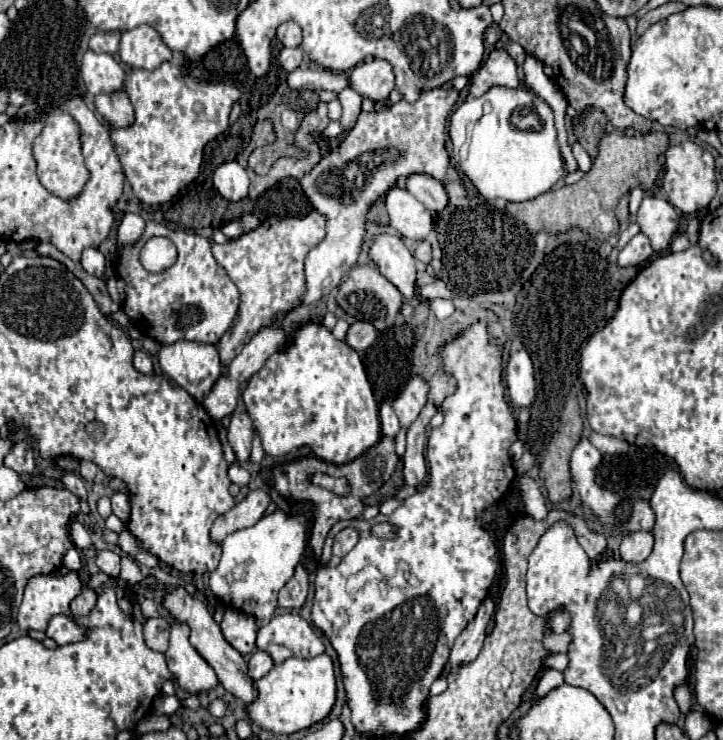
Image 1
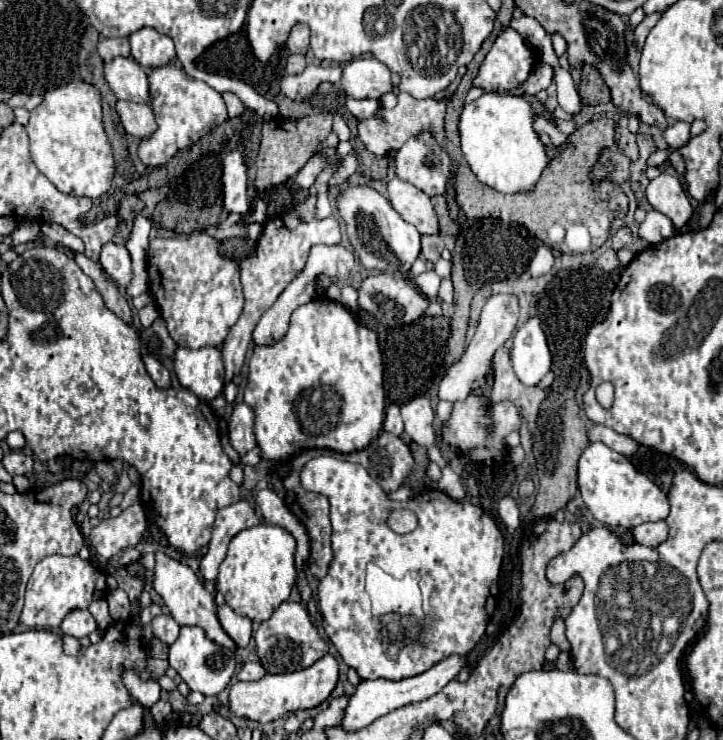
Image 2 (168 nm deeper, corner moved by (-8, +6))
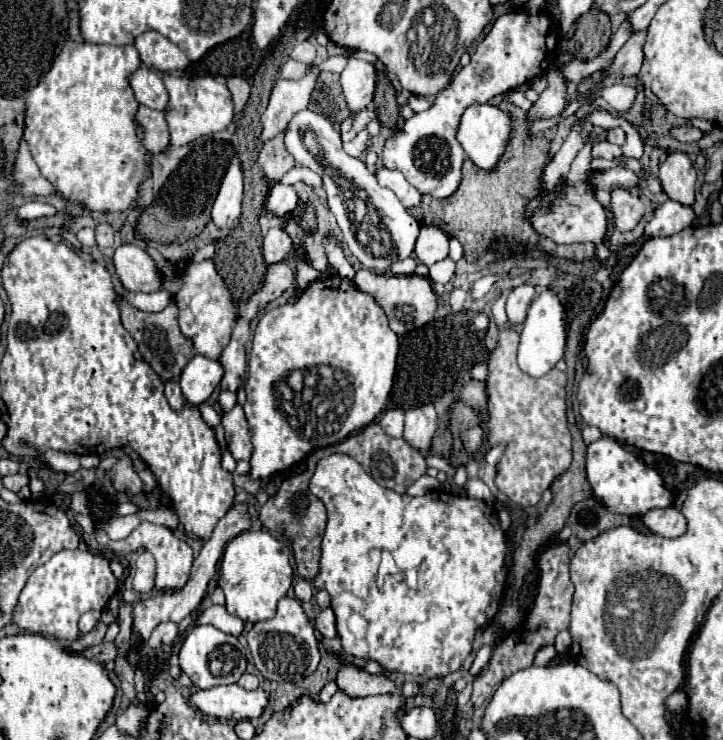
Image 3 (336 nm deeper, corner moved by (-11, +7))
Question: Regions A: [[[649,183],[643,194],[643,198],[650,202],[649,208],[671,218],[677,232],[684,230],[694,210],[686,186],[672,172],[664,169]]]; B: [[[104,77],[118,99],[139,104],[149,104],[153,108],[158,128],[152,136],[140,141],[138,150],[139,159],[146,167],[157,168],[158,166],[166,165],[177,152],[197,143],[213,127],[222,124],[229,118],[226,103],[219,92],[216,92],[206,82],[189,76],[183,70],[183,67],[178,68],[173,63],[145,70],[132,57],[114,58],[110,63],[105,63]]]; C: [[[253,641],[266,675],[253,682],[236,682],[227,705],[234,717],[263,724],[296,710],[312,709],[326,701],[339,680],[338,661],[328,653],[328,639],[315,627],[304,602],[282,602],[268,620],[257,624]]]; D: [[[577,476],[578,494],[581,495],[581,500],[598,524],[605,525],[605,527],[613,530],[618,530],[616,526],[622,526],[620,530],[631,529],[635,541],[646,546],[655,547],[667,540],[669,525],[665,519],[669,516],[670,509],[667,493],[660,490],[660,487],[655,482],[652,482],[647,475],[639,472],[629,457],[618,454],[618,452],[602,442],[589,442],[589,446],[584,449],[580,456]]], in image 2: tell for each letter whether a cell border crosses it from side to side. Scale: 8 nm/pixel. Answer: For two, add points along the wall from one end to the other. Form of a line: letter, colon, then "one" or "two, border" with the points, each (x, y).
A: one
B: two, border (148, 70), (149, 87), (149, 103)
C: two, border (327, 653), (308, 667), (296, 671), (267, 674)
D: two, border (664, 520), (644, 521), (631, 529)

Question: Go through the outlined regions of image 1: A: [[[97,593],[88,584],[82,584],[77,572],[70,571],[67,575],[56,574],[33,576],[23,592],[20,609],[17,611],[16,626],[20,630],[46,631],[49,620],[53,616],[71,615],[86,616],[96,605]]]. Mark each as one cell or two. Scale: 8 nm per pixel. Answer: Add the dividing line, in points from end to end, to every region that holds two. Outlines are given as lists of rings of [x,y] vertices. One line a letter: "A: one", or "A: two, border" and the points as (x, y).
A: two, border (82, 584), (79, 592), (69, 603), (71, 614)

